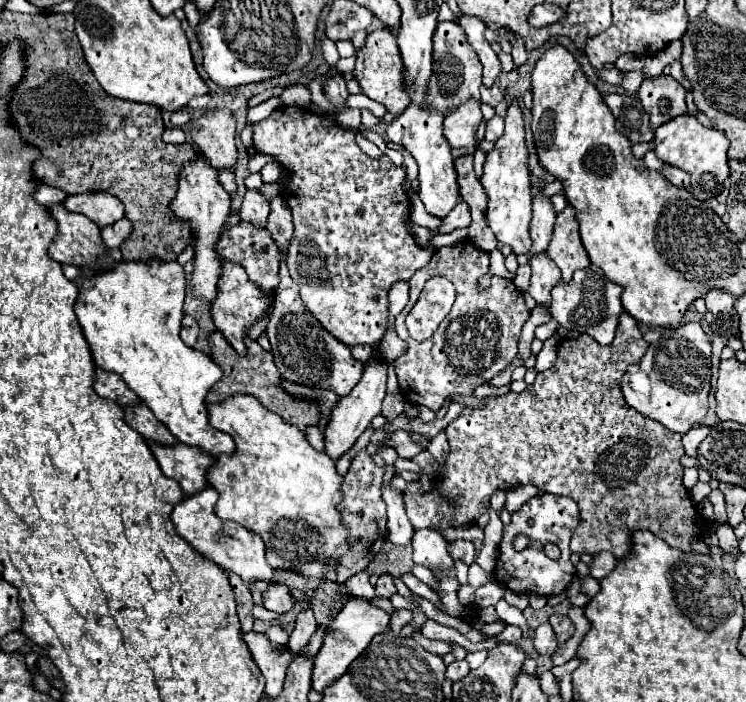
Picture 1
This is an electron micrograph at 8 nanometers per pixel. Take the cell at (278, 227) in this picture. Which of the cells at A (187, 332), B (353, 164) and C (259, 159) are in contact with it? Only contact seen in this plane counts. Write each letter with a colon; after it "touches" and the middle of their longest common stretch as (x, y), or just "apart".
A: apart
B: touches (292, 220)
C: apart

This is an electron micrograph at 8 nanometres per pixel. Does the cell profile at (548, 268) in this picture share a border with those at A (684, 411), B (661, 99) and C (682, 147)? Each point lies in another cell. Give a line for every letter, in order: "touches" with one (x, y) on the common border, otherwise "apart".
A: apart
B: apart
C: apart

